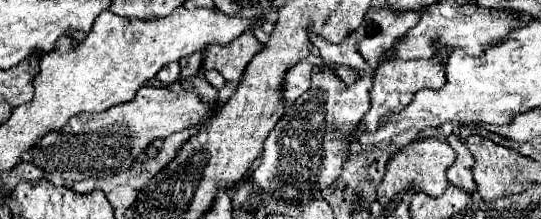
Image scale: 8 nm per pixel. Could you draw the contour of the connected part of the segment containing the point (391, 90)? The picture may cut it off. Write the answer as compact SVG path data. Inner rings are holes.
M435 54L431 60L407 60L407 62L397 60L397 58L383 60L383 64L377 68L377 72L373 76L373 88L369 90L371 110L363 118L365 130L377 130L381 118L405 108L413 100L417 90L423 90L423 88L437 90L443 84L445 84L445 66L443 66L439 54Z

